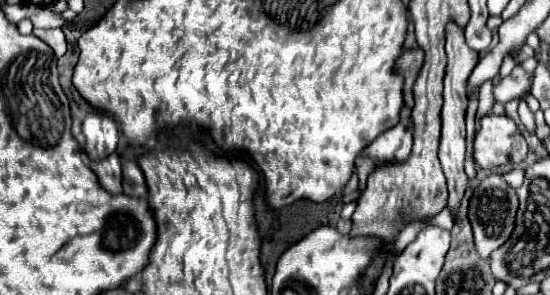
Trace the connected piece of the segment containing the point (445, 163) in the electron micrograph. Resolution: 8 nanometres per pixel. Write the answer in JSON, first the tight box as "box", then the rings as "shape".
{"box":[440,24,478,216],"shape":[[[448,24],[446,28],[446,54],[448,54],[448,68],[444,76],[444,106],[442,106],[442,138],[440,138],[440,164],[444,168],[446,180],[448,180],[448,206],[452,210],[452,216],[456,214],[456,208],[460,204],[460,198],[466,190],[466,174],[464,174],[464,152],[466,152],[466,124],[464,114],[468,108],[466,98],[466,82],[470,76],[470,70],[478,64],[478,52],[470,50],[464,42],[464,30],[456,24]]]}

